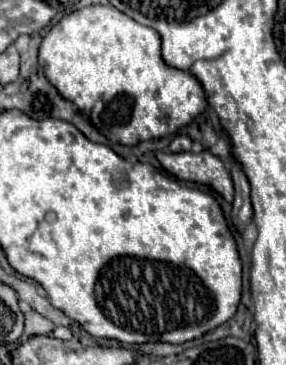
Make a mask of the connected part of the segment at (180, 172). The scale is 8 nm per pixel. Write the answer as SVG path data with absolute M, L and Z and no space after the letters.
M158 151L156 159L176 179L180 179L180 181L186 179L192 183L212 187L228 203L232 201L232 197L234 197L232 177L226 171L224 163L210 151L202 151L198 155L196 153L162 153L162 151Z

